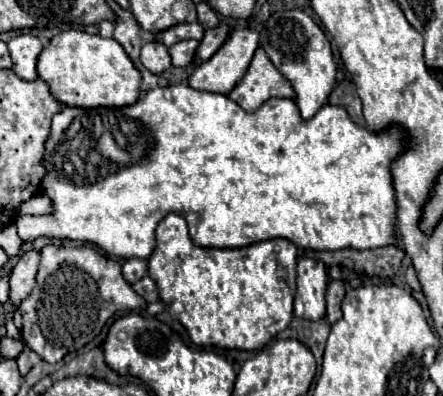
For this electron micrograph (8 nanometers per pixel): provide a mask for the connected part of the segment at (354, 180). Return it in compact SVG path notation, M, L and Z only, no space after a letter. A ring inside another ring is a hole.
M176 84L176 86L162 86L148 90L136 104L124 108L74 108L66 106L52 118L52 130L44 150L44 182L42 192L52 200L52 214L46 216L20 216L16 226L18 234L24 242L34 242L38 236L58 238L58 240L80 240L92 242L100 246L106 254L118 258L148 258L154 250L154 230L158 222L174 212L184 214L188 224L189 234L196 246L212 246L212 248L242 248L270 238L288 238L298 248L310 250L340 250L340 248L380 248L394 244L394 220L396 220L396 200L394 200L394 186L390 178L390 162L406 148L406 136L398 126L392 126L384 132L370 134L366 128L354 124L342 106L326 104L322 106L314 118L302 120L294 100L288 98L272 98L262 104L256 112L244 112L236 102L232 102L227 95L212 92L192 90L190 86Z

